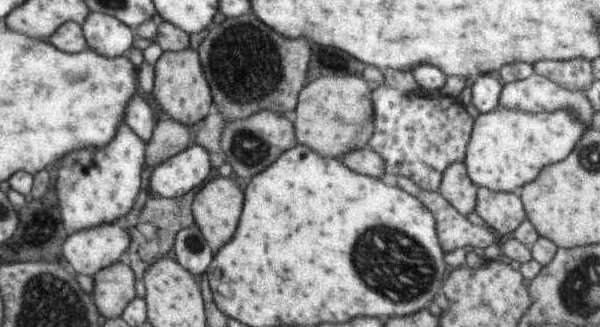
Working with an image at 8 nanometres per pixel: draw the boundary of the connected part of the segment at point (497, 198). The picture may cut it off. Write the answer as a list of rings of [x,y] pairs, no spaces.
[[[477,187],[475,212],[487,228],[504,236],[514,232],[527,219],[519,192],[494,192],[486,187]]]

